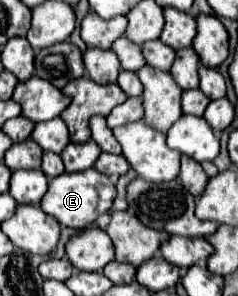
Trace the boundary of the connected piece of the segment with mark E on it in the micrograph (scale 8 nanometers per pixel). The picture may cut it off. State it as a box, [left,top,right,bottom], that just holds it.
[41,167,115,229]

